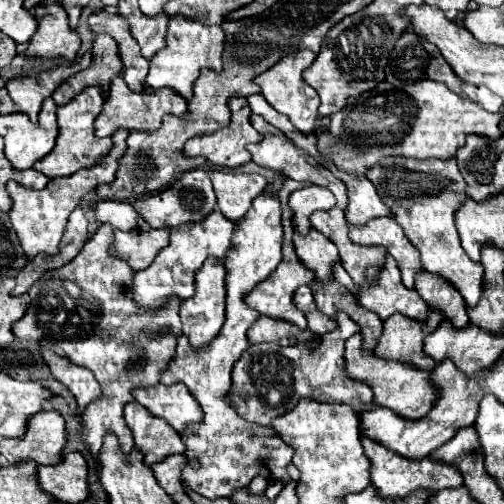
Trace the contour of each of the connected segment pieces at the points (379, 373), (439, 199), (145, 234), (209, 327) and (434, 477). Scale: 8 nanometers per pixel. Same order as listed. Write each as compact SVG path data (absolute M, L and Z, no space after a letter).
M360 333L352 335L346 341L344 357L346 357L346 369L350 377L366 379L374 389L374 401L382 407L396 411L406 419L422 419L424 415L428 415L432 403L436 403L438 399L438 391L436 387L432 387L432 379L430 379L432 371L424 375L424 371L416 371L416 367L408 367L408 363L384 363L384 359L376 359L374 353L364 355L364 349L360 347L360 343L364 343L364 339L360 339Z
M380 159L366 175L380 199L390 207L394 219L404 229L406 237L420 251L422 267L450 281L466 299L468 307L474 307L482 295L484 267L472 263L460 245L460 237L454 225L454 213L466 201L466 181L456 167L454 159Z
M150 229L150 231L116 231L110 247L110 255L126 261L134 271L146 269L160 249L168 245L168 229Z
M208 259L202 269L196 273L196 293L194 297L186 299L180 305L180 317L182 317L182 333L190 339L190 343L194 347L202 347L206 343L210 343L222 323L224 323L224 299L226 299L226 287L224 287L224 259L220 259L220 263L216 263L216 259Z
M360 431L360 441L364 447L364 453L372 461L370 475L372 483L378 489L378 495L384 499L402 499L410 495L414 489L428 489L430 493L436 493L440 489L448 487L460 487L460 471L456 467L448 467L448 463L432 463L432 459L420 459L420 463L412 463L412 459L400 459L396 451L384 451L378 443L372 443L372 439L364 439L364 431Z

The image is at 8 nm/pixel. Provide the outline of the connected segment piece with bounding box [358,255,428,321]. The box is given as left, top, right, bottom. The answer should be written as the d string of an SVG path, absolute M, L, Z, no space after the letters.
M386 255L384 267L380 269L376 283L360 287L358 301L368 311L378 313L380 319L402 313L406 317L414 317L416 321L424 321L428 313L428 305L424 303L424 299L420 299L420 293L416 289L404 287L400 269L390 255Z

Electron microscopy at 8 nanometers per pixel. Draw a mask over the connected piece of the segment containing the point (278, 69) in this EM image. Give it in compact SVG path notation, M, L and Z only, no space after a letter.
M298 51L296 55L288 55L284 59L280 59L280 63L276 63L276 67L270 67L268 71L264 71L264 75L258 75L254 79L256 85L260 85L262 95L266 97L266 101L280 113L288 115L292 125L302 131L302 133L310 133L314 131L314 119L318 117L318 103L320 97L316 95L316 91L302 79L302 71L316 59L314 51Z

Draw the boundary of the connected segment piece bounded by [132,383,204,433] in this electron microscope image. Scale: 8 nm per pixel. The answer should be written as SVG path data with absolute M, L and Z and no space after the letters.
M156 383L152 387L138 387L132 393L140 405L144 405L152 415L166 419L178 433L182 433L188 423L202 421L204 413L184 383Z

